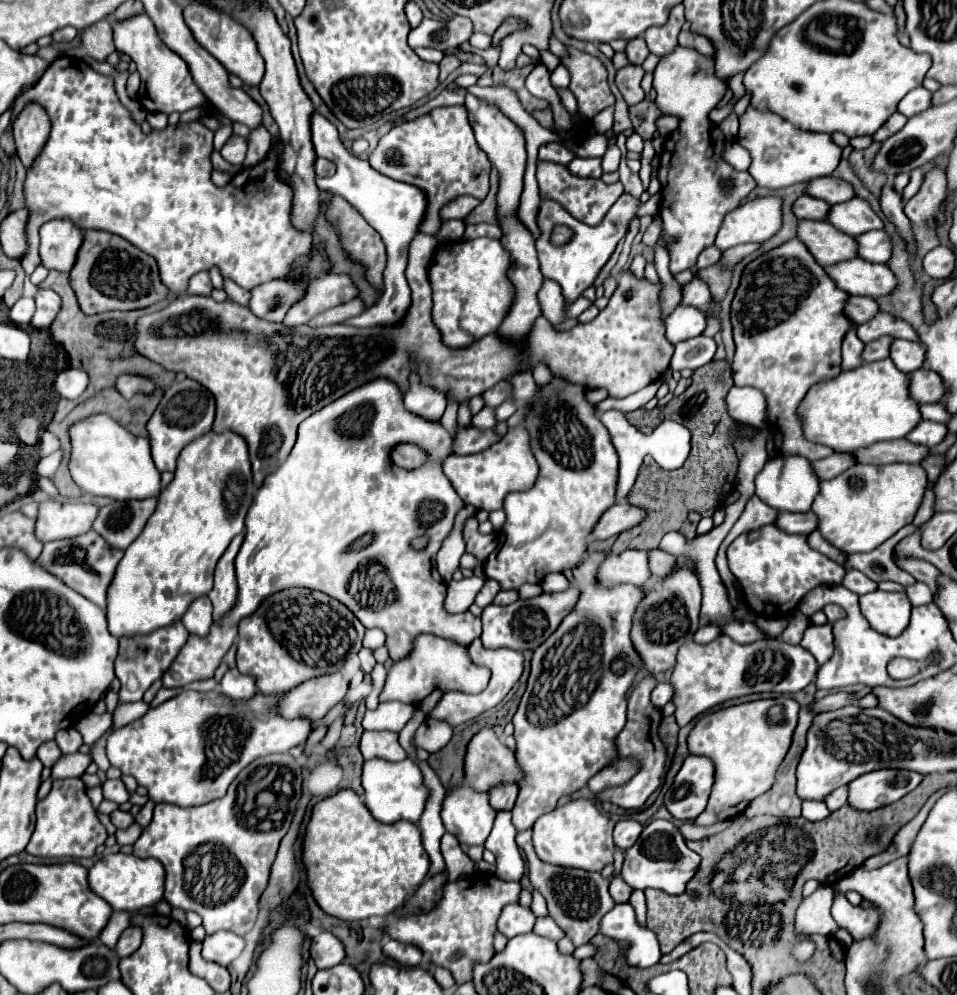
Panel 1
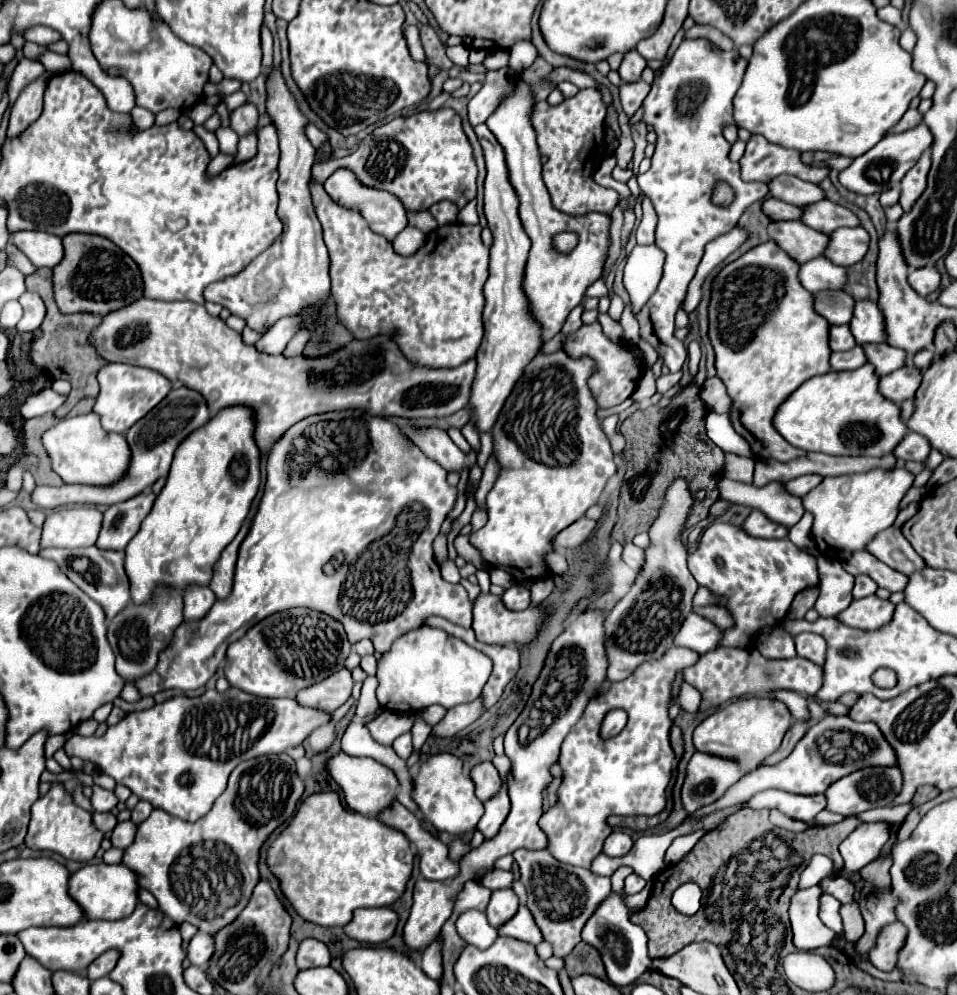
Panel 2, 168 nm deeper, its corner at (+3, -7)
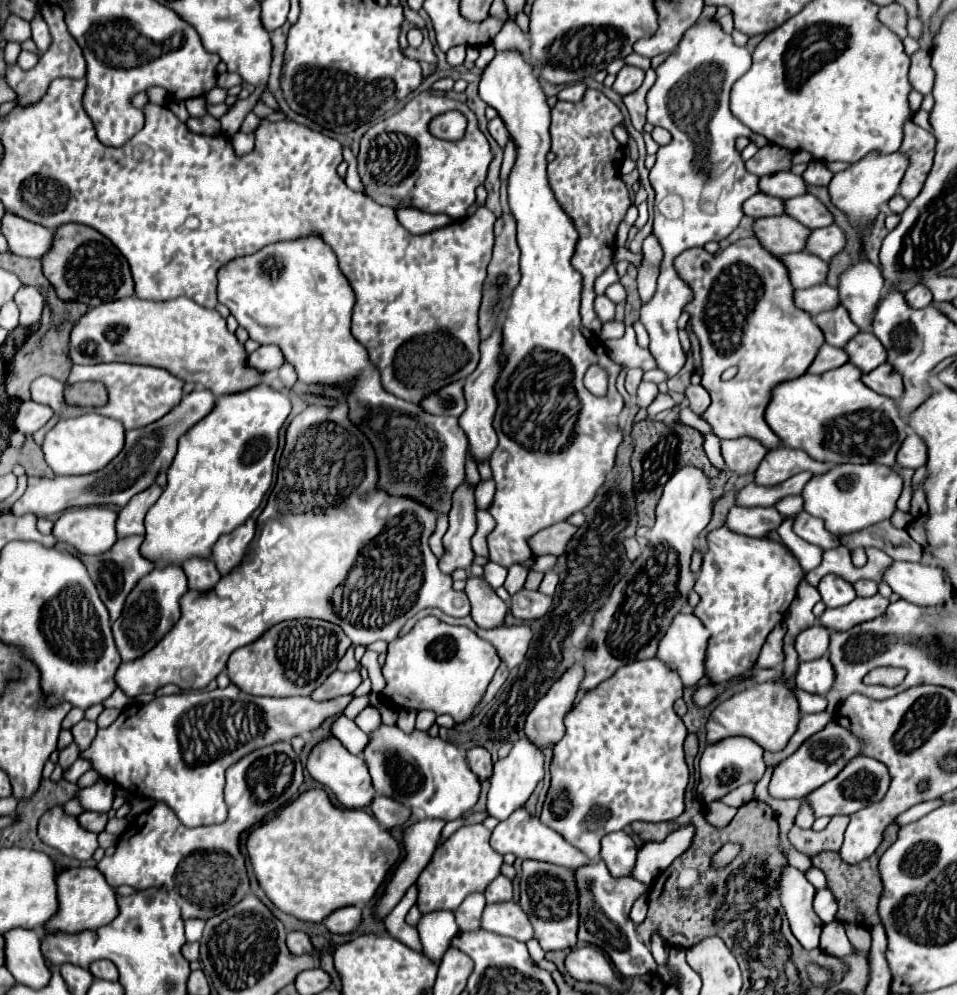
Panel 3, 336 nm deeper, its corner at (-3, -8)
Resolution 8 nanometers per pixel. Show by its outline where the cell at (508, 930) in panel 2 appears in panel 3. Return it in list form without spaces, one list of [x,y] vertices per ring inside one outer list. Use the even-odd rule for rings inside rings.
[[[518,902],[488,904],[482,916],[482,928],[494,934],[512,936],[520,942],[528,942],[530,938],[534,938],[534,928]]]

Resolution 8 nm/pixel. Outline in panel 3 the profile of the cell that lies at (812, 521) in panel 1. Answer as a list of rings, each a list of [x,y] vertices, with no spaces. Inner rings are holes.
[[[734,506],[728,512],[728,522],[726,526],[738,534],[752,536],[752,538],[766,538],[770,532],[778,530],[782,524],[782,514],[776,508],[744,508],[744,506]]]

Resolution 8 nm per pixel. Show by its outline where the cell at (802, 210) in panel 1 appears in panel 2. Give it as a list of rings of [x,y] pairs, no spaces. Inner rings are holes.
[[[768,197],[768,199],[762,201],[762,211],[764,211],[764,215],[768,215],[772,221],[780,221],[780,219],[792,221],[792,219],[800,219],[800,215],[802,215],[800,207],[790,205],[790,203],[784,203],[784,201],[774,199],[774,197]]]

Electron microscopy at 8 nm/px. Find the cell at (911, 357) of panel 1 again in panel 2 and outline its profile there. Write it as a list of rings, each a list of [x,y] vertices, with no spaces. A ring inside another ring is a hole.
[[[864,343],[864,355],[874,365],[876,375],[888,375],[904,365],[906,353],[888,343]]]

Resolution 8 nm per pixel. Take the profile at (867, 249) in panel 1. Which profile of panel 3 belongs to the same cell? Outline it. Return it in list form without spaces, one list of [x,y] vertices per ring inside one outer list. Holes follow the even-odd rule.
[[[838,224],[812,230],[810,242],[806,244],[806,250],[814,256],[820,256],[822,260],[830,262],[838,252],[842,252],[846,246],[846,234]]]

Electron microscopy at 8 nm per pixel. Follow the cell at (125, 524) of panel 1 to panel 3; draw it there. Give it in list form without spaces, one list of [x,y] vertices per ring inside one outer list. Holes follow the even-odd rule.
[[[152,484],[150,488],[146,488],[146,492],[134,496],[134,500],[130,500],[130,504],[126,504],[126,508],[118,512],[118,520],[116,520],[118,540],[128,536],[144,536],[144,516],[148,508],[160,498],[160,494],[162,488],[158,484]]]

